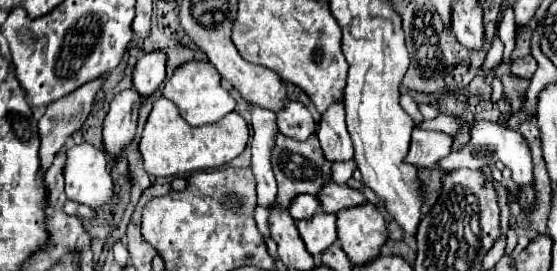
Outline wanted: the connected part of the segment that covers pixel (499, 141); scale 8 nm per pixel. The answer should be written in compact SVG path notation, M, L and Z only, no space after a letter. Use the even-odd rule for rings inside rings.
M471 120L469 126L471 132L471 140L457 152L451 152L449 156L445 156L439 164L441 170L455 170L455 168L479 168L479 160L483 160L483 156L495 156L495 160L503 162L511 172L513 172L513 180L521 190L519 196L519 206L529 208L535 202L535 192L533 192L533 164L531 164L531 152L527 146L527 140L523 138L521 132L505 126L505 124L497 124L497 122L489 122L489 120Z

